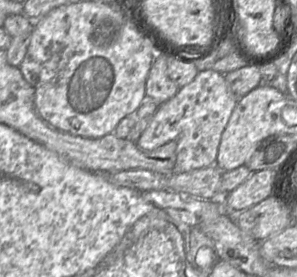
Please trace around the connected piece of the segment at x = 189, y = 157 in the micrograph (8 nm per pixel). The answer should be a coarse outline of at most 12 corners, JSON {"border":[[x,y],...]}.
{"border":[[198,71],[159,105],[136,144],[176,143],[173,173],[216,164],[238,102]]}

